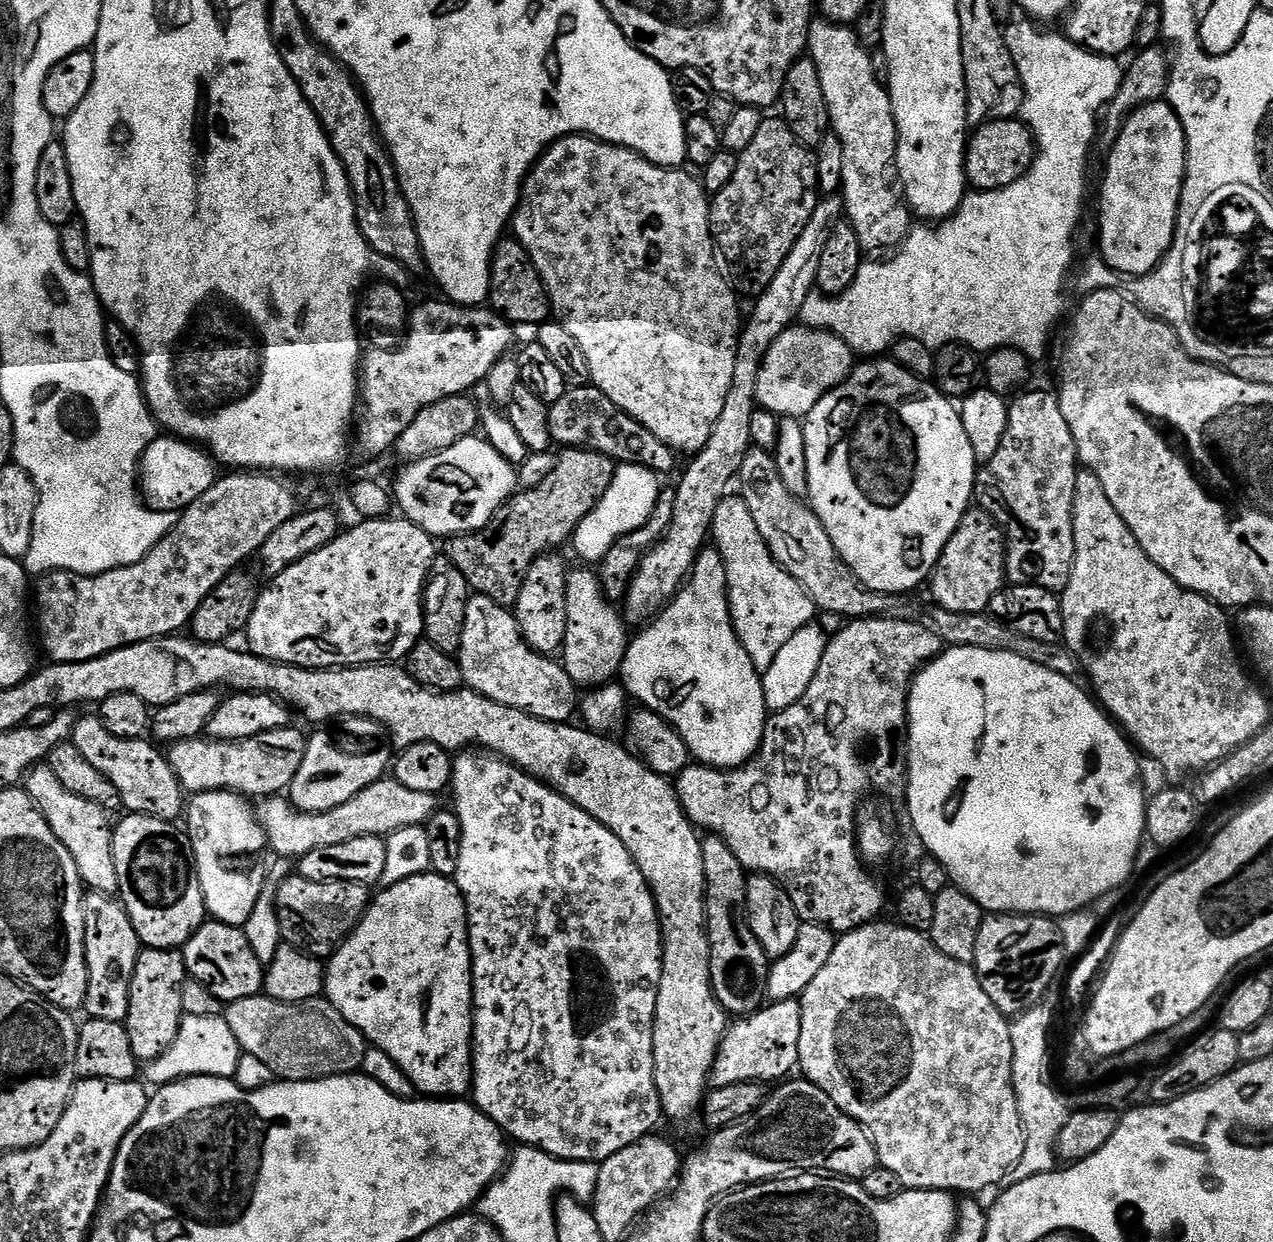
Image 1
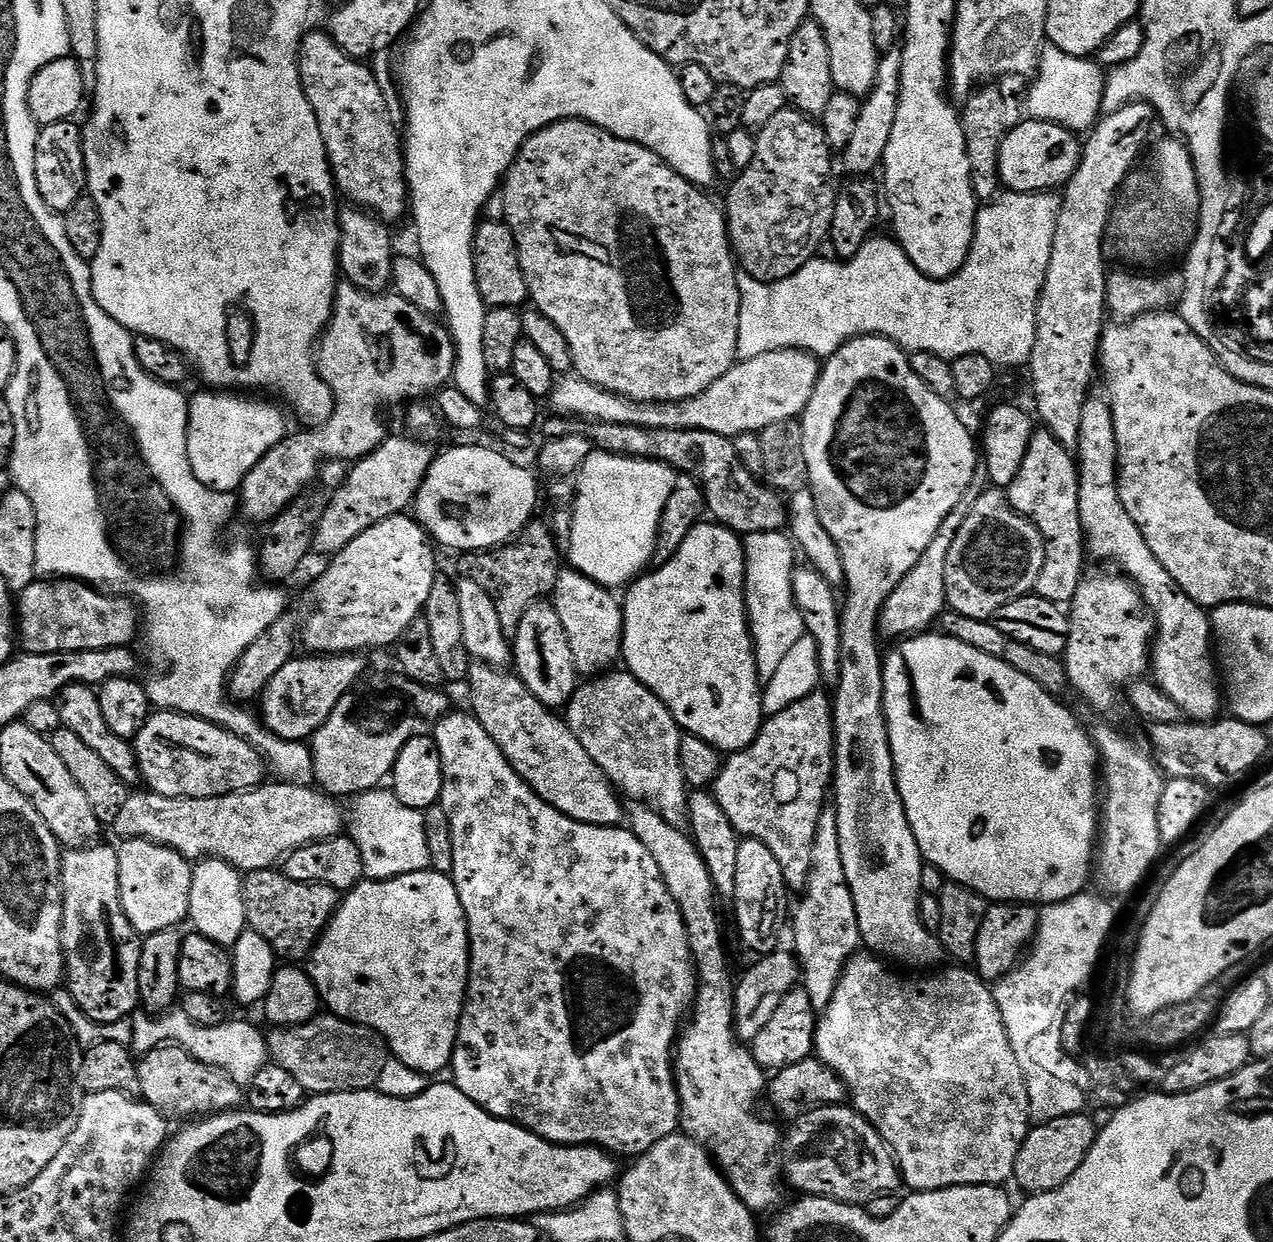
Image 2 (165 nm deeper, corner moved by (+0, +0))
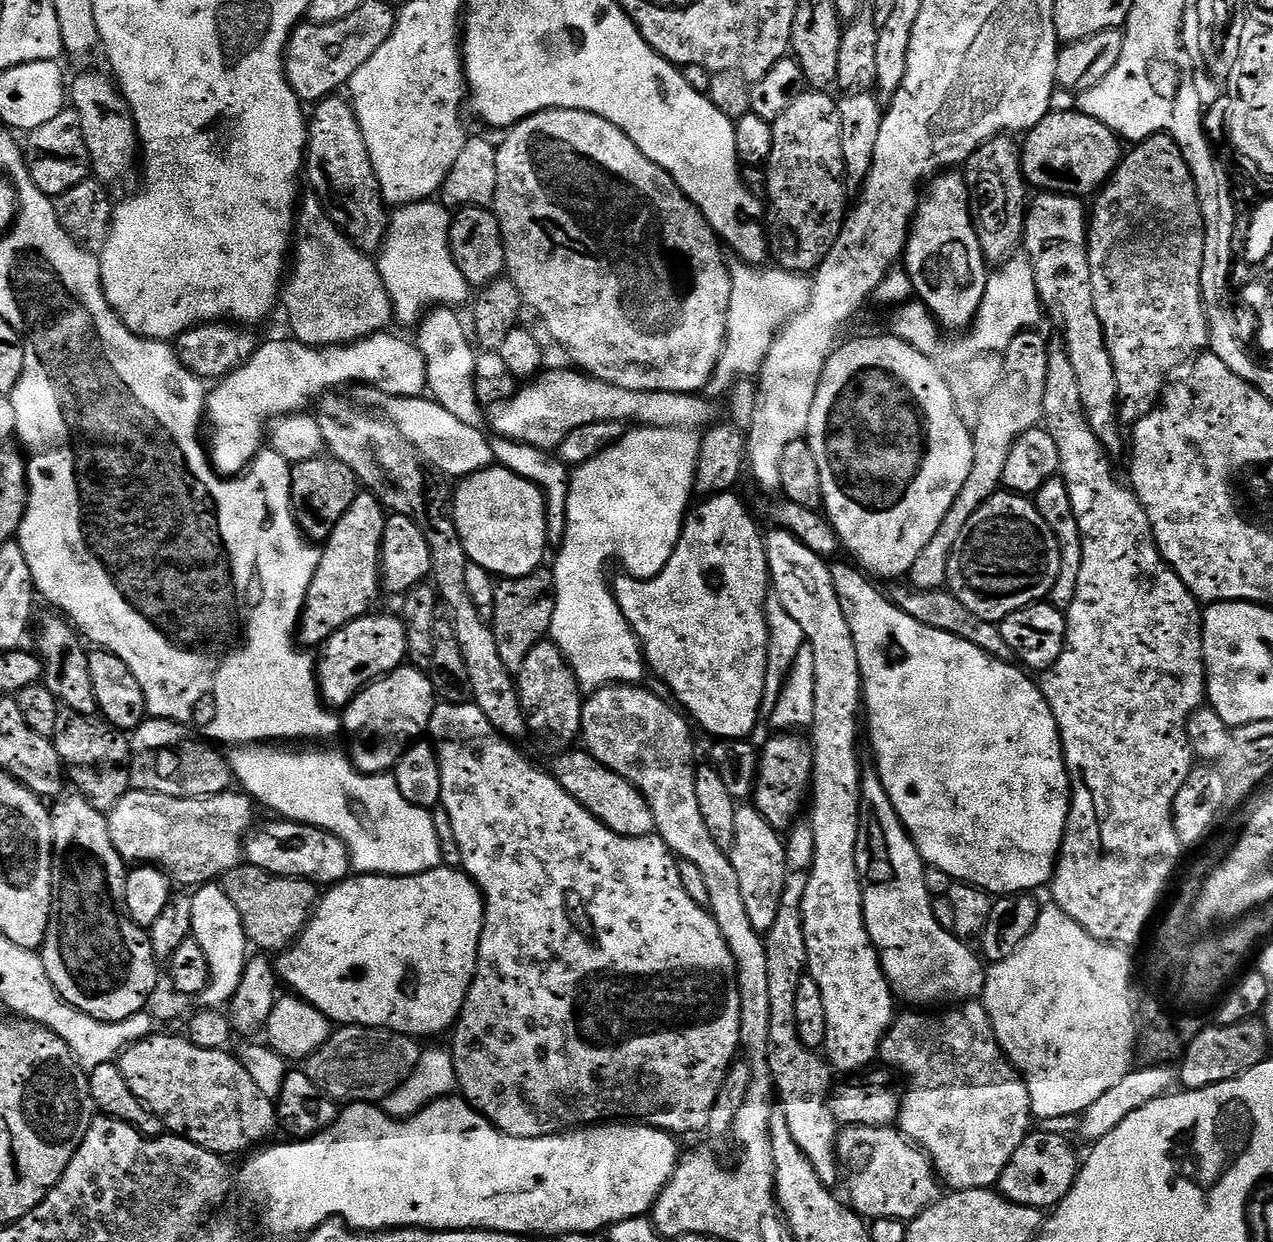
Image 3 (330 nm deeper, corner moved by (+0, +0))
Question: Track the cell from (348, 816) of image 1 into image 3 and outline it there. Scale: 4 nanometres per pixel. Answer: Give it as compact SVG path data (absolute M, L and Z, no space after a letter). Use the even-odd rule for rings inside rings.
M130 790L107 813L110 842L125 862L159 866L177 885L210 884L242 863L244 842L254 828L252 808L252 797L240 790L197 800Z

